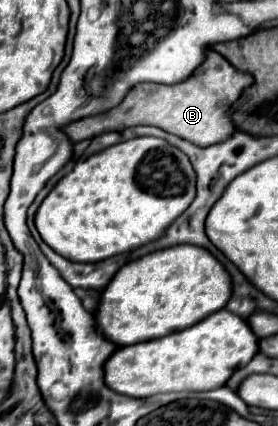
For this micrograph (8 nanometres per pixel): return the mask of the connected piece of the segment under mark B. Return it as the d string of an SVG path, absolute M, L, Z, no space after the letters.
M208 48L204 62L184 82L178 82L172 86L154 84L154 82L136 84L126 94L126 98L112 110L70 122L68 126L62 128L62 132L72 142L80 142L86 138L100 136L104 132L114 132L114 130L124 130L124 128L132 128L138 124L148 124L148 126L158 126L170 134L176 134L178 138L184 138L188 142L196 142L198 146L212 146L212 144L224 142L224 138L232 136L234 126L230 122L228 108L240 98L242 90L248 88L252 82L254 82L252 74L236 70L218 52Z

